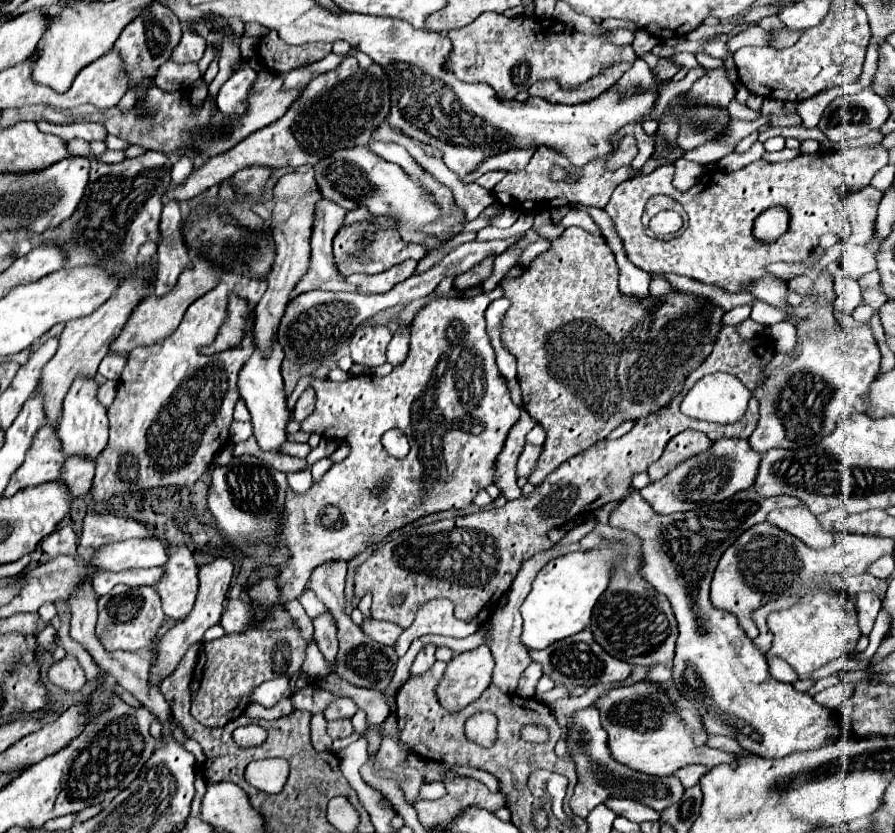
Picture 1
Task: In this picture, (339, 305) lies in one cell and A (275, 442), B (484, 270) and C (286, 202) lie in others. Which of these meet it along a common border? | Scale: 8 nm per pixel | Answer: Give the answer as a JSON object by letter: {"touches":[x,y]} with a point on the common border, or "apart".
{"A":{"touches":[281,348]},"B":{"touches":[476,263]},"C":{"touches":[282,319]}}

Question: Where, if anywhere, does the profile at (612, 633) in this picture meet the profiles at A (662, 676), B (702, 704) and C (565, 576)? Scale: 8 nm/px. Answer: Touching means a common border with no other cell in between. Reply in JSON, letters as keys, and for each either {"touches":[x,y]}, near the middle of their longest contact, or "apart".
{"A":{"touches":[661,664]},"B":{"touches":[662,594]},"C":{"touches":[609,582]}}

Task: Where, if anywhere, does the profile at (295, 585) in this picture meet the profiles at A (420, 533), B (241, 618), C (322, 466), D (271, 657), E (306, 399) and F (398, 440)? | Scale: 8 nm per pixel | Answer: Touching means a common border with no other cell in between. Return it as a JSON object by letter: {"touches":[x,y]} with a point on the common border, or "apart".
{"A":{"touches":[381,543]},"B":"apart","C":{"touches":[324,474]},"D":{"touches":[279,592]},"E":{"touches":[314,405]},"F":{"touches":[406,438]}}

